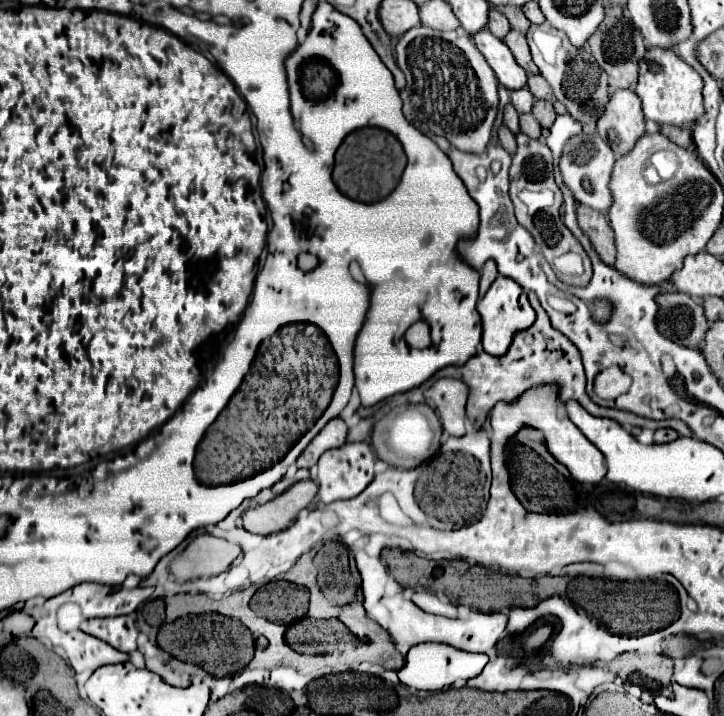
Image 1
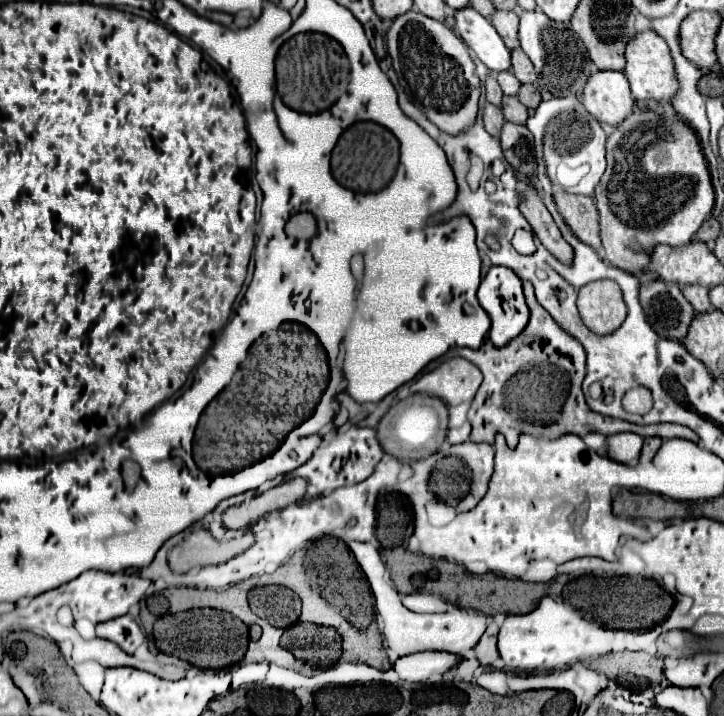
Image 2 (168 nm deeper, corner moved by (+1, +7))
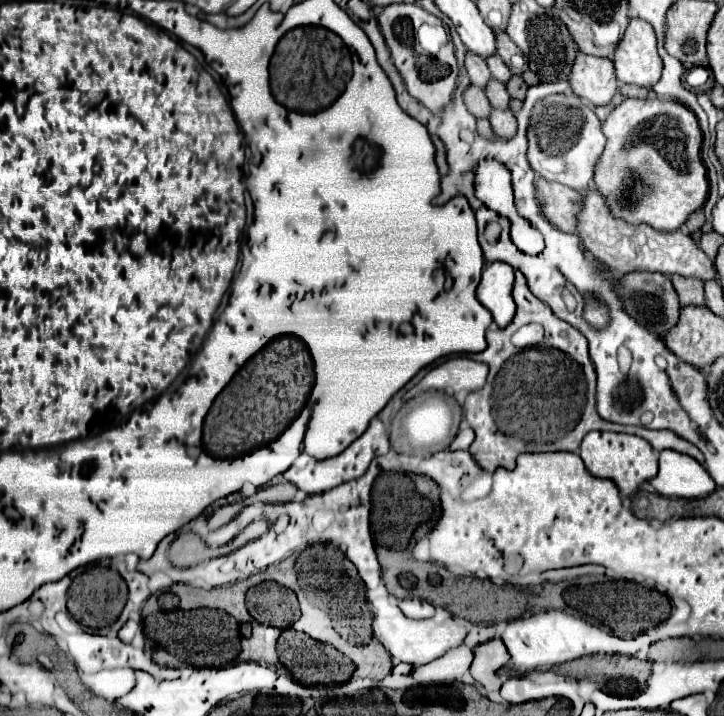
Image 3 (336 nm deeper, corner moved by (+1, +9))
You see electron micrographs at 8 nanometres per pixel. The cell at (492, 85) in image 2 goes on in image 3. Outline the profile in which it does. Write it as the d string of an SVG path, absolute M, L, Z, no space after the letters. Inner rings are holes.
M468 52L466 54L466 70L470 74L470 80L474 86L480 86L480 88L486 88L486 82L492 78L490 70L486 68L486 60Z

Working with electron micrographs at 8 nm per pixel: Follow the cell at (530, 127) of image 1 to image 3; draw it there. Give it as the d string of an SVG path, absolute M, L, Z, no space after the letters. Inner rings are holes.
M494 78L488 82L488 86L486 86L486 96L488 96L488 100L490 100L490 104L492 104L492 108L498 108L498 110L508 110L510 108L510 94L508 94L508 90L506 90L506 86L504 84L500 84L500 82L496 82Z

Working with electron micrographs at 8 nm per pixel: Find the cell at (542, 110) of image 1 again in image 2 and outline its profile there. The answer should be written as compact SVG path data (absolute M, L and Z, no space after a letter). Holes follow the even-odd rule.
M522 84L520 90L518 90L518 100L520 100L526 108L534 110L536 104L540 102L540 92L538 92L532 84Z

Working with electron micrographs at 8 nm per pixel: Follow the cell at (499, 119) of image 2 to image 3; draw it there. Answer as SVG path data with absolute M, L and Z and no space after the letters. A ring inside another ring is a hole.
M470 86L470 88L464 92L464 102L466 102L468 110L470 110L476 118L488 118L490 112L492 112L490 100L486 98L484 90L478 88L478 86Z

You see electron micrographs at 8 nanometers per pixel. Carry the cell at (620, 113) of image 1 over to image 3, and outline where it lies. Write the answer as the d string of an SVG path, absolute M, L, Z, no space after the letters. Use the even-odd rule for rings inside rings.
M578 54L570 72L570 82L574 94L590 106L608 106L618 92L614 62L608 58Z

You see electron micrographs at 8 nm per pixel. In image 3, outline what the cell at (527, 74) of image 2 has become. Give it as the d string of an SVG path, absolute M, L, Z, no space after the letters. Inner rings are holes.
M496 32L496 44L498 44L498 56L508 64L510 62L510 58L512 56L516 56L516 54L522 54L520 50L518 50L518 46L508 38L508 34L498 34Z

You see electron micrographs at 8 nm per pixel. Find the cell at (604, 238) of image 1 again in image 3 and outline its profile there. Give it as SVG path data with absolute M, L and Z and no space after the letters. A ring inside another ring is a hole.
M542 178L536 182L536 194L544 210L544 216L558 230L576 234L578 214L584 206L584 194L556 182L546 182Z

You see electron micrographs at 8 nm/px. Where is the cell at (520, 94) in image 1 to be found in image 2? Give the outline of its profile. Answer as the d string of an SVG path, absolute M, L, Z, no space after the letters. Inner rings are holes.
M508 70L498 74L498 84L500 84L502 92L504 92L504 94L510 94L510 96L516 96L516 92L518 92L518 88L520 88L518 78L516 78L512 72L508 72Z

